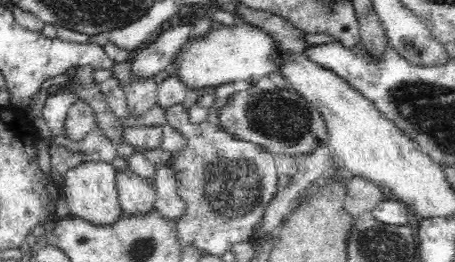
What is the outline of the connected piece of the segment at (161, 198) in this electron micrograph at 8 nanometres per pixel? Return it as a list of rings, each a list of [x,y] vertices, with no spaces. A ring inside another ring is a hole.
[[[166,165],[156,168],[153,182],[157,196],[155,209],[166,219],[180,218],[186,211],[186,204],[179,194],[177,172],[166,168]]]

